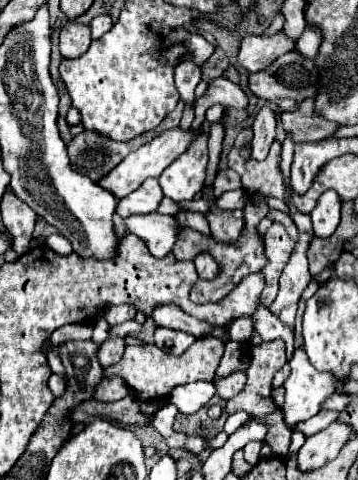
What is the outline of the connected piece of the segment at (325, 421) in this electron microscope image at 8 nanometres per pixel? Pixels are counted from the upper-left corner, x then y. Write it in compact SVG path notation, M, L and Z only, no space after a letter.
M320 410L319 413L312 418L298 423L294 427L294 431L301 431L306 437L309 437L326 427L338 418L338 413L330 410Z

